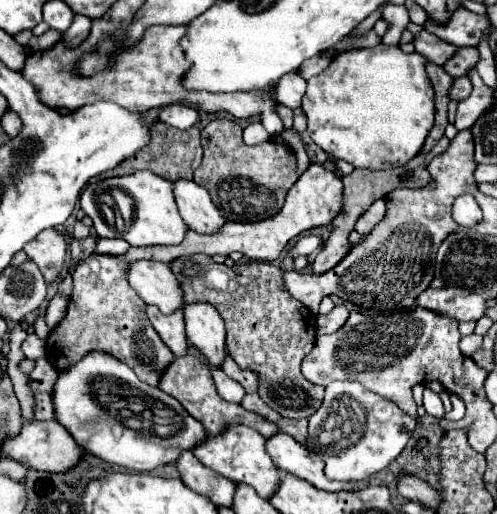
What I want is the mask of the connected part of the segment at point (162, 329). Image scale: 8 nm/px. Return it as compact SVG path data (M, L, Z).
M147 305L147 317L155 331L159 333L161 341L175 353L175 357L183 357L187 349L187 337L185 337L185 323L183 323L183 311L179 309L173 315L163 315L155 305Z

